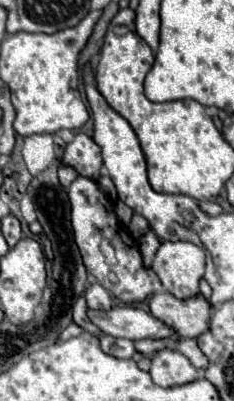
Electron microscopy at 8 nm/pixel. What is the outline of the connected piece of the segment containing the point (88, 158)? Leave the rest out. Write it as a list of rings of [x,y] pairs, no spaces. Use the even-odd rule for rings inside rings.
[[[79,132],[71,144],[67,144],[63,152],[61,164],[77,170],[79,176],[97,180],[101,174],[101,148],[87,134]]]

